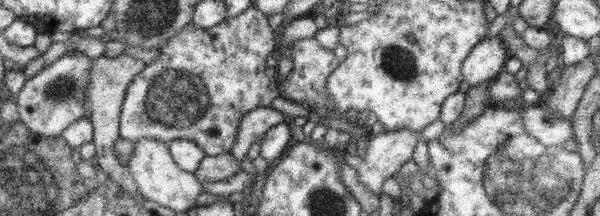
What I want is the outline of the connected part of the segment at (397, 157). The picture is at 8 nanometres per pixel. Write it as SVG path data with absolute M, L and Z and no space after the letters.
M405 128L403 130L381 131L368 140L363 156L359 157L350 150L345 151L343 160L355 172L358 184L365 191L379 198L382 195L383 181L392 177L393 173L397 173L399 168L411 158L419 139L421 139L420 132L411 132Z

